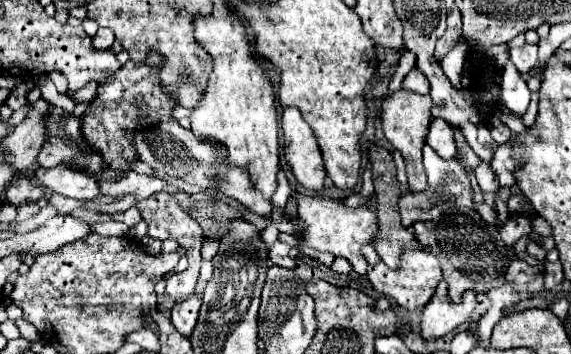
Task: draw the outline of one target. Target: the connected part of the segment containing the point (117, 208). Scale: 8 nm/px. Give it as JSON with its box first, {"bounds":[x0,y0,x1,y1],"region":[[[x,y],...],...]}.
{"bounds":[86,196,136,214],"region":[[[126,196],[126,198],[122,198],[117,202],[102,206],[99,204],[94,204],[94,201],[91,200],[86,203],[86,207],[102,213],[114,214],[117,212],[124,212],[136,204],[136,199],[133,196]]]}

